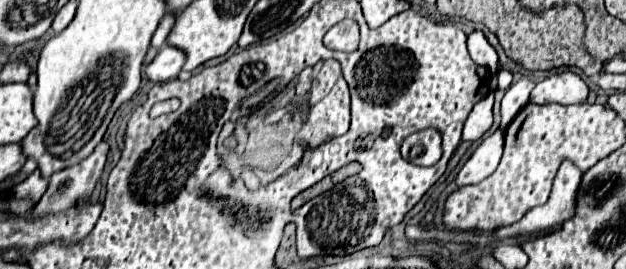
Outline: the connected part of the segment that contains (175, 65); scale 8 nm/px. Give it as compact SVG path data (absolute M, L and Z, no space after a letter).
M165 46L159 50L159 54L153 58L153 62L145 68L145 74L153 82L167 82L171 78L177 78L183 64L185 64L185 52L175 46Z

